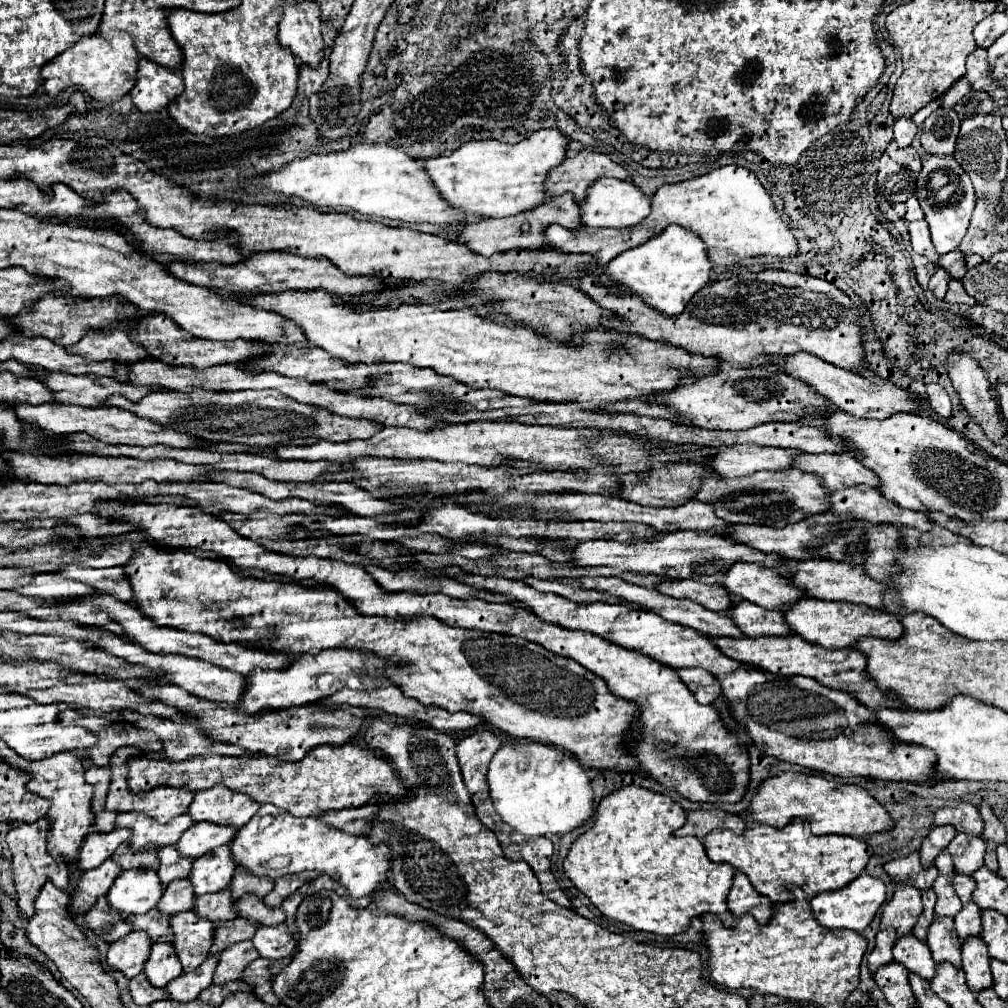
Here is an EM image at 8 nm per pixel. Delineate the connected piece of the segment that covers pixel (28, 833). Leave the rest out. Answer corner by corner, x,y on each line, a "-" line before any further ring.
40,819
34,825
18,825
8,835
6,841
10,845
10,851
14,855
12,859
12,871
18,891
18,907
20,917
30,919
34,915
34,899
38,897
38,889
42,889
44,881
52,881
58,889
68,889
68,867
62,861
54,861
46,851
46,833
48,833
48,819

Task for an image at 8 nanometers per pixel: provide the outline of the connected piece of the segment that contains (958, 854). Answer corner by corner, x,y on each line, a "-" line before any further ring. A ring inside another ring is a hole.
958,833
948,845
948,851
954,859
956,873
974,875
974,871
978,871
984,865
986,845
980,837
968,837
966,833

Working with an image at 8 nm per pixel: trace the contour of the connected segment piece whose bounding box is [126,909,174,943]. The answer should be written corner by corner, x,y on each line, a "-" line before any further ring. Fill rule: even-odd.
152,909
142,915
128,915
126,919
134,925
134,929
146,929
154,943
172,941
172,937
174,937
174,931
170,927
170,915
166,915
158,909

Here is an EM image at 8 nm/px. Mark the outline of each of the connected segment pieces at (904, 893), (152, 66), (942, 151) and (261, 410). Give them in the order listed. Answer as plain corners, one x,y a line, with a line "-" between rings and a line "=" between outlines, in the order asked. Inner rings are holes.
894,885
894,897
892,901
888,901
884,905
884,913
882,913
882,929
896,929
898,937
908,935
920,913
922,913
922,899
920,899
920,891
910,887
910,885
=
142,59
138,69
138,81
130,95
134,105
142,113
158,113
160,109
168,107
174,97
180,97
182,91
184,81
176,71
=
936,109
922,125
922,147
928,155
952,157
960,131
960,119
954,109
=
196,389
194,393
180,391
152,391
138,403
124,399
122,395
112,395
104,405
126,409
142,419
150,419
166,429
186,433
206,441
228,441
228,443
248,443
248,445
274,445
274,443
310,443
310,441
350,441
350,439
370,439
382,427
380,423
368,419
346,419
330,413
328,409
302,405
284,397
280,391
206,391

